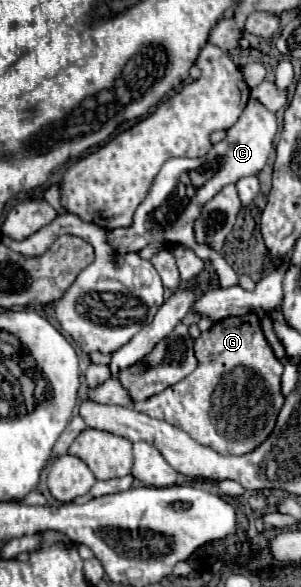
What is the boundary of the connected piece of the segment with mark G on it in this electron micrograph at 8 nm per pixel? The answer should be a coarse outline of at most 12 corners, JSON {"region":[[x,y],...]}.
{"region":[[252,311],[194,341],[194,373],[134,409],[220,455],[272,433],[284,367]]}

